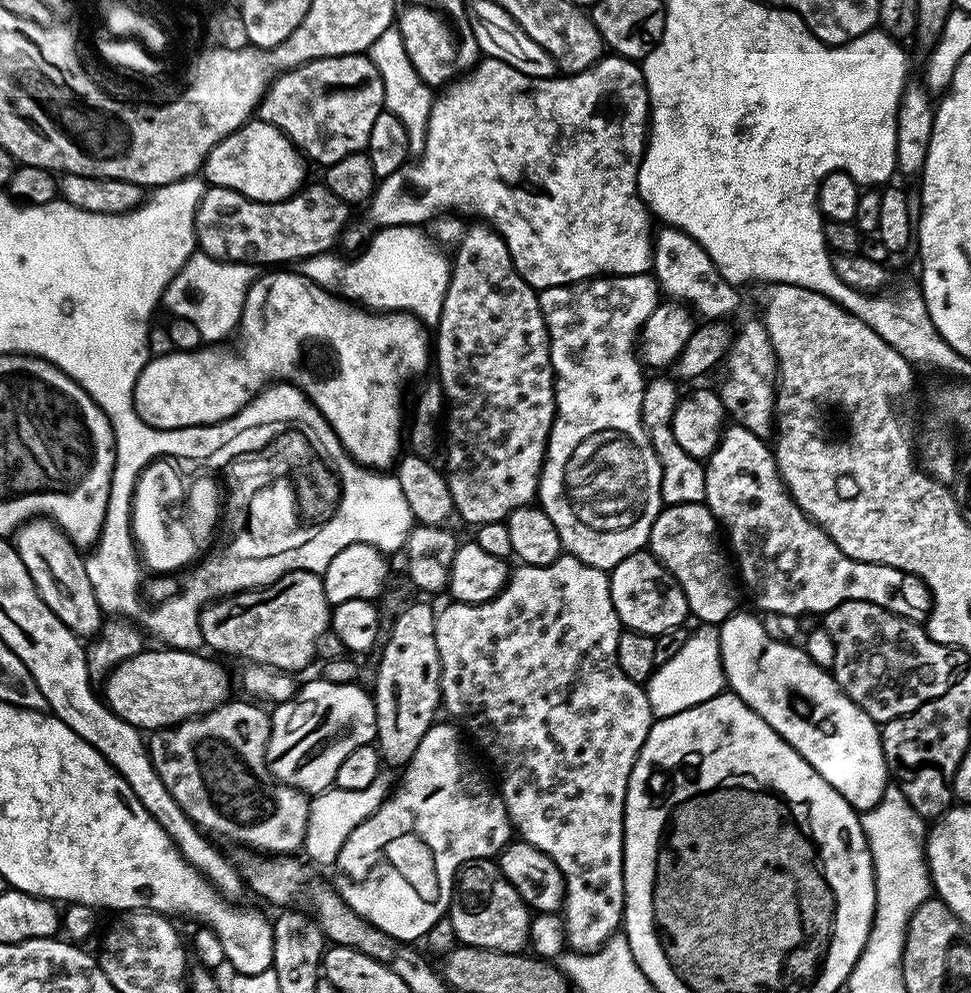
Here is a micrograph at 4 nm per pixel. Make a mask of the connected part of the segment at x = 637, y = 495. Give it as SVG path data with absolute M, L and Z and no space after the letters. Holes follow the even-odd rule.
M630 274L593 276L577 284L545 288L539 298L548 331L554 384L566 384L568 390L586 388L596 394L602 392L602 398L606 404L612 404L612 408L628 408L632 434L630 426L622 428L618 412L612 412L614 426L598 428L598 432L588 434L588 442L580 444L580 458L574 462L578 468L576 482L566 482L566 486L572 488L560 488L560 494L556 494L560 504L554 524L566 524L554 526L561 549L583 564L611 570L630 554L648 548L650 530L662 507L662 470L642 418L646 375L638 355L638 333L646 318L661 304L662 293L655 275ZM562 532L586 532L586 536L582 540L563 538Z

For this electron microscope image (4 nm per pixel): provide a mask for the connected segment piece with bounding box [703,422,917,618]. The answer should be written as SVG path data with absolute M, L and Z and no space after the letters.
M735 422L729 423L723 429L722 435L716 441L715 450L708 455L707 461L704 464L704 482L706 490L704 491L703 503L707 504L708 509L711 510L713 518L715 518L717 525L728 535L727 547L730 549L731 559L734 561L734 568L740 571L740 580L748 587L748 592L752 595L752 600L764 612L773 612L776 616L804 616L807 612L817 612L823 614L834 610L834 606L842 606L842 602L847 600L865 600L866 602L874 602L878 606L882 606L886 610L890 610L899 616L907 616L909 618L915 617L917 614L916 608L912 605L912 600L908 597L908 592L904 589L904 580L906 581L905 573L900 572L894 566L886 566L885 564L875 564L874 562L862 562L850 558L842 550L838 550L838 546L832 539L824 532L824 529L819 528L813 520L800 509L796 503L793 502L792 496L788 493L788 489L780 480L780 475L776 470L776 459L771 447L768 448L763 439L755 436L750 430L746 430L741 424Z

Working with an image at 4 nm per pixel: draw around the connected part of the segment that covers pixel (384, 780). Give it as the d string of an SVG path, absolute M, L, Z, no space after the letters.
M382 770L378 778L374 778L374 782L370 782L370 786L364 787L363 790L342 790L333 786L311 797L308 802L308 821L302 845L303 855L316 864L335 865L346 838L350 838L352 831L362 826L362 822L366 822L366 818L376 813L388 799L394 787L391 775L393 776L391 771Z

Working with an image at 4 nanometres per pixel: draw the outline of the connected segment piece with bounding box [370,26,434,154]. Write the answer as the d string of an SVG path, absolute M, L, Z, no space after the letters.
M394 26L385 30L374 41L370 49L370 59L382 78L385 109L394 113L402 122L402 126L406 126L409 149L418 154L424 149L428 115L434 99L433 89L426 82L422 82L418 70L414 70L406 46L402 42L402 34Z

